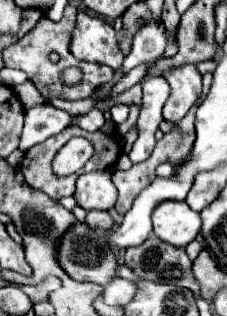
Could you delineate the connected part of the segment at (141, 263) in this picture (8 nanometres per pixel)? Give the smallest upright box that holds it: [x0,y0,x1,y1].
[126,233,200,297]

